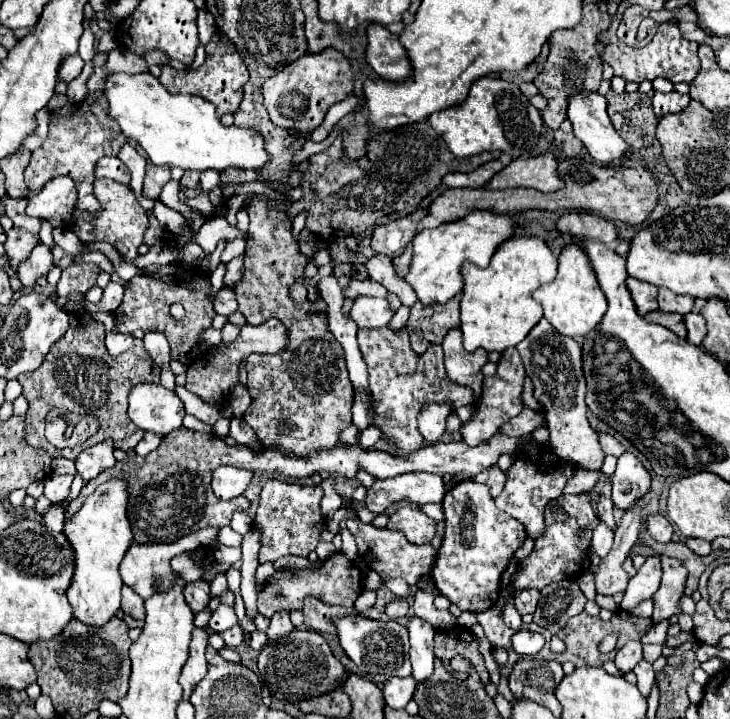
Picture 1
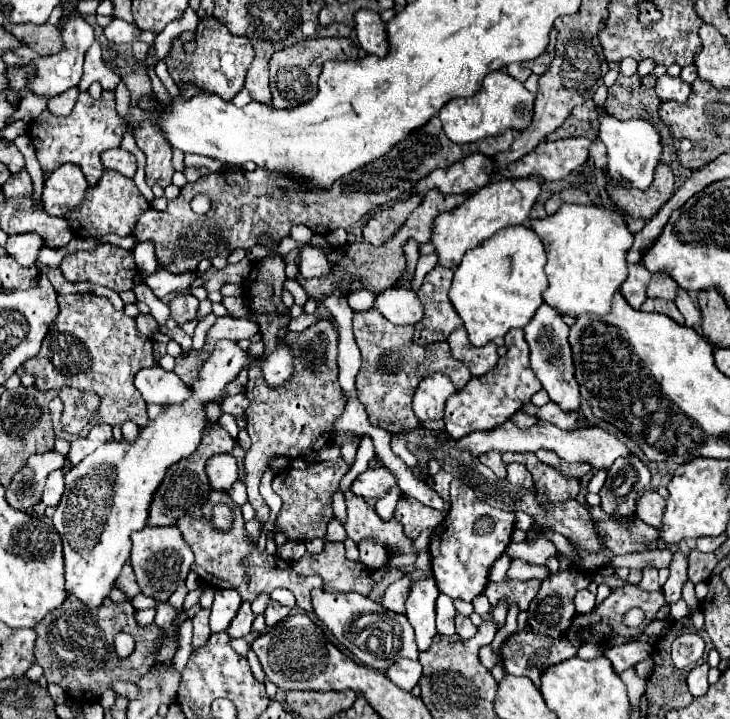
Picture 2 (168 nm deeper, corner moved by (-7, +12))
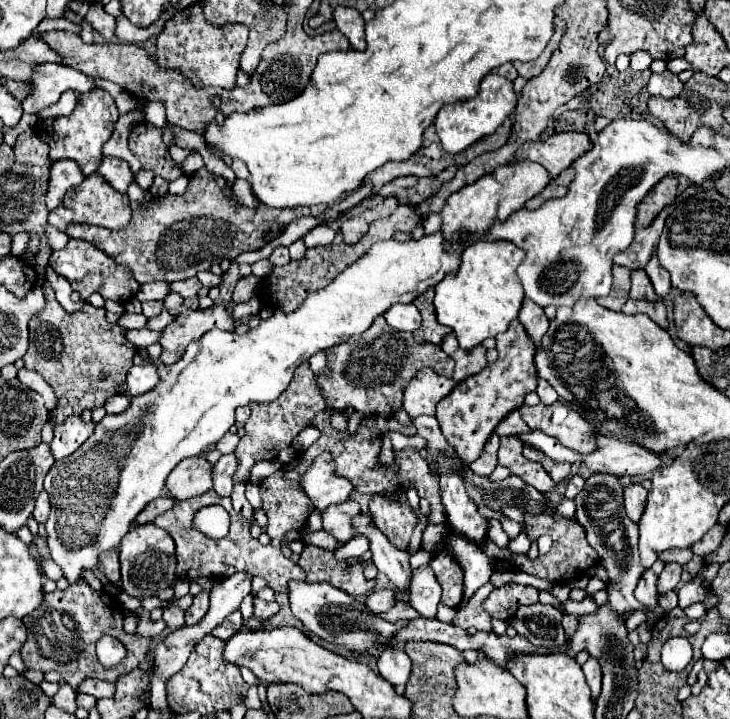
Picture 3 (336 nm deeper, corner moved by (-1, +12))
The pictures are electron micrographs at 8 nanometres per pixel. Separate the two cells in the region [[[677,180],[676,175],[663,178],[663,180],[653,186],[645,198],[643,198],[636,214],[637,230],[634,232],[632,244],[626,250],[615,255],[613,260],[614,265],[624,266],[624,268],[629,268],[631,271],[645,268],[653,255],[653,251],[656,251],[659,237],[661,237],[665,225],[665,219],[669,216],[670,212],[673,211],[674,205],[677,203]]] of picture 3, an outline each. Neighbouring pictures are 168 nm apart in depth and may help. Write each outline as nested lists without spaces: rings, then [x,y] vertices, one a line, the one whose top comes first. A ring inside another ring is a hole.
[[[676,175],[665,177],[649,190],[638,206],[636,214],[637,229],[650,226],[662,210],[676,205],[678,196],[677,180]]]
[[[674,206],[665,208],[660,215],[657,215],[657,219],[653,220],[650,226],[637,229],[629,248],[615,255],[614,265],[624,266],[624,268],[629,268],[631,271],[644,269],[649,259],[651,259],[653,251],[656,251],[659,237],[661,237],[665,225],[665,219],[673,211],[673,208]]]

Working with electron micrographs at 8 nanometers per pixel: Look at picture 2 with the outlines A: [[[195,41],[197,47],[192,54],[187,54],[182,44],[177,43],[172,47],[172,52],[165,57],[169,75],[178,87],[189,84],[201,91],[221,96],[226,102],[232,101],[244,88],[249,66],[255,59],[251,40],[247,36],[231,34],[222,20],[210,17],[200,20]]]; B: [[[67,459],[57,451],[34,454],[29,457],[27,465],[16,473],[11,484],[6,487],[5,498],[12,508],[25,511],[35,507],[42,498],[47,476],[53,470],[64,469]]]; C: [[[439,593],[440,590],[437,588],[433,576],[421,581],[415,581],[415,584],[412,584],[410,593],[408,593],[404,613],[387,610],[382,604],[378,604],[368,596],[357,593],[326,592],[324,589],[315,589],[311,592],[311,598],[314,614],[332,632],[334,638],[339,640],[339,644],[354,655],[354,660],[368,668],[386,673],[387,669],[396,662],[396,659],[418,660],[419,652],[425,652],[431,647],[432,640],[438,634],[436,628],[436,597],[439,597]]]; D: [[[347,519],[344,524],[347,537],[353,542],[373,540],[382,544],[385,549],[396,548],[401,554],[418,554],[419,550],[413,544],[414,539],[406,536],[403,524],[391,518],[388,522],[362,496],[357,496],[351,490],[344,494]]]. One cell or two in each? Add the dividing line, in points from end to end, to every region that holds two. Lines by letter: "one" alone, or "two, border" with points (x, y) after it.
A: one
B: one
C: two, border (404, 612), (413, 628), (415, 646), (419, 651)
D: one

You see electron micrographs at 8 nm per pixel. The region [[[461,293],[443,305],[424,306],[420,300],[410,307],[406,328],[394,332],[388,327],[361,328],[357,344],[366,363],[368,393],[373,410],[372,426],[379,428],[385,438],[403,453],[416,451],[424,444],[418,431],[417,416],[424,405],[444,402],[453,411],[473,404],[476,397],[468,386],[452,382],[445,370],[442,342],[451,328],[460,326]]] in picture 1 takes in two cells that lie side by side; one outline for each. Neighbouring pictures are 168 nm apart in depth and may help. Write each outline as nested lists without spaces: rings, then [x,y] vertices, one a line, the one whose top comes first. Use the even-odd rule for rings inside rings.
[[[461,293],[443,305],[424,306],[418,300],[410,307],[405,329],[415,354],[422,355],[428,348],[441,345],[451,328],[459,328],[460,299]]]
[[[388,327],[359,329],[357,344],[368,372],[368,393],[375,415],[371,425],[379,428],[383,436],[403,453],[414,452],[424,444],[417,423],[418,413],[424,405],[444,402],[456,411],[473,404],[476,399],[468,386],[452,382],[446,373],[441,345],[434,345],[422,355],[417,355],[410,347],[406,329],[394,332]]]

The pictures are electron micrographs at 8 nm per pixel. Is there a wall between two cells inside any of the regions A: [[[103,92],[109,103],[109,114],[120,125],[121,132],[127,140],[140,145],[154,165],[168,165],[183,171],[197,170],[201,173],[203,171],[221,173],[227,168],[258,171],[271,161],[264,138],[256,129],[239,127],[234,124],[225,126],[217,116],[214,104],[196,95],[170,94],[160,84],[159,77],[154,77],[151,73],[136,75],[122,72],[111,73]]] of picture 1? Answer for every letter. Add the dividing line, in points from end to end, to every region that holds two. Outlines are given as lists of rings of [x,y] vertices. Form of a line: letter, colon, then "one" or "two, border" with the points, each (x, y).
A: one

